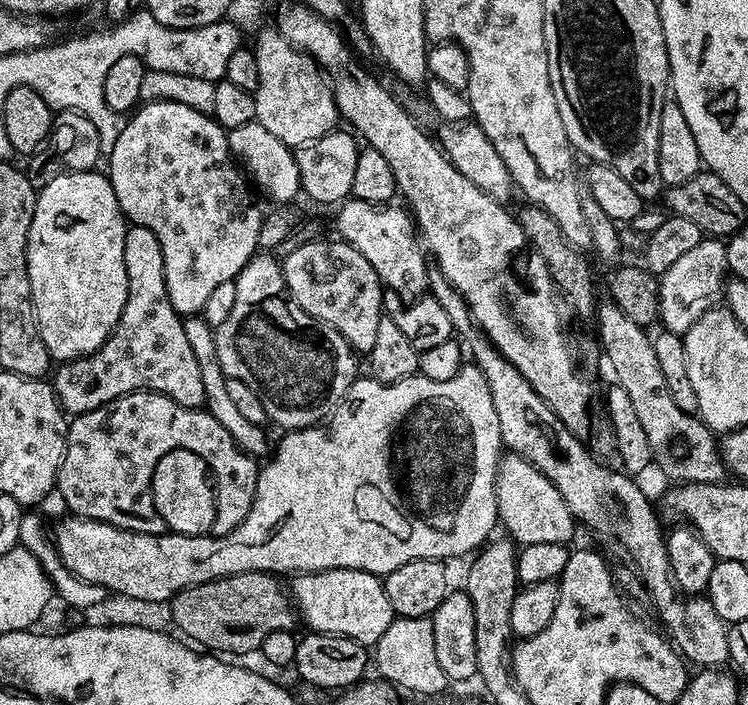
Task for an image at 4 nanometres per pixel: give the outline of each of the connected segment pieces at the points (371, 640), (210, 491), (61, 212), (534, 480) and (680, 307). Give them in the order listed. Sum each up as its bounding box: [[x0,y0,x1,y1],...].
[[290,568,394,646],[151,450,216,536],[28,171,128,362],[496,454,578,546],[659,238,729,336]]

